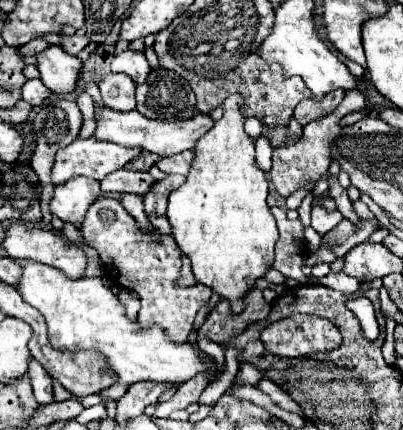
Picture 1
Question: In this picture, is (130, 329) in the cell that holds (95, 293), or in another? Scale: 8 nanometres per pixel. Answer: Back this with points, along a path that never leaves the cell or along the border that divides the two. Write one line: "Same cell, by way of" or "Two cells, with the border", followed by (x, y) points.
Same cell, by way of (114, 312)

